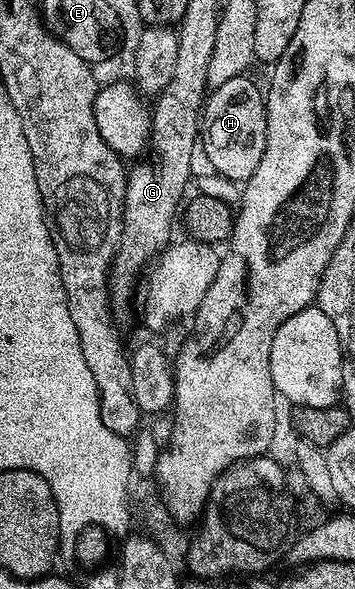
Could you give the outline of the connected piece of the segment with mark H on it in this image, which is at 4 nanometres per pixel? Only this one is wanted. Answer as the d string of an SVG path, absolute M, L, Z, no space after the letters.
M249 76L229 78L212 96L204 107L204 147L209 163L224 177L246 182L260 163L267 143L267 109L265 94Z

